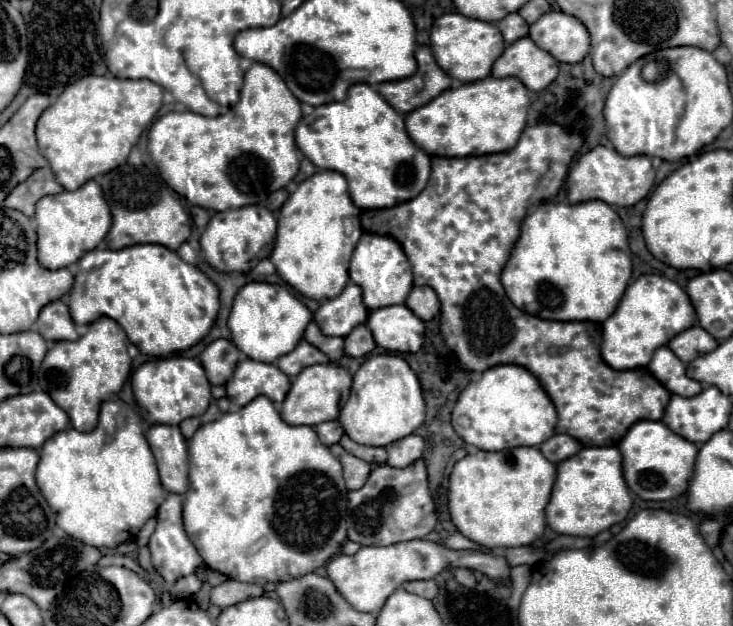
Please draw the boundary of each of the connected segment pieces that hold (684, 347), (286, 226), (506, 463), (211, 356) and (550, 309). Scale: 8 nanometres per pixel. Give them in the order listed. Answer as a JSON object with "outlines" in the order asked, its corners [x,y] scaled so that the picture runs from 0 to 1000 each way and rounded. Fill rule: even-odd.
{"outlines":[[[[943,522],[929,535],[921,535],[910,551],[932,580],[951,573],[951,567],[962,567],[978,554],[978,545],[959,526]]],[[[432,273],[408,292],[378,340],[378,379],[367,414],[381,442],[422,478],[454,478],[476,452],[476,420],[468,407],[471,343],[490,343],[490,334],[473,308],[471,283],[460,273]]],[[[703,714],[686,720],[651,720],[621,740],[613,762],[613,819],[629,855],[664,877],[711,874],[733,864],[744,848],[744,807],[757,768],[757,743],[749,740],[735,714]]],[[[293,542],[271,570],[288,615],[307,615],[326,577],[326,558],[312,542]]],[[[798,321],[798,324],[787,324],[787,327],[776,327],[776,324],[741,324],[741,327],[730,331],[714,350],[711,375],[708,375],[705,388],[700,391],[694,417],[692,417],[692,423],[689,423],[686,436],[683,436],[683,452],[689,458],[692,474],[711,497],[724,500],[724,503],[738,506],[738,510],[754,510],[754,513],[812,513],[812,516],[825,513],[842,494],[842,484],[847,481],[847,471],[850,471],[858,446],[861,446],[861,401],[858,401],[858,385],[855,385],[853,359],[850,359],[847,347],[828,324],[820,324],[820,321]]]]}

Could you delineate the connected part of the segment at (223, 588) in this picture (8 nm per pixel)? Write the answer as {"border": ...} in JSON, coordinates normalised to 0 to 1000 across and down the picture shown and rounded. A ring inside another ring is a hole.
{"border":[[[310,925],[307,931],[296,935],[288,944],[288,963],[307,973],[307,970],[315,970],[318,963],[329,963],[340,954],[356,954],[356,950],[359,950],[359,938],[353,935],[337,935],[337,931]]]}

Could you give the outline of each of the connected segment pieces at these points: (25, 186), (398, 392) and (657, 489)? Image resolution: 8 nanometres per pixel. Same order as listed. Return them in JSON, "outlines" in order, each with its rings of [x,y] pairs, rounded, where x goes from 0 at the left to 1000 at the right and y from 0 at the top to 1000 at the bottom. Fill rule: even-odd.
{"outlines":[[[[56,267],[56,270],[45,273],[45,280],[40,280],[40,286],[26,292],[12,308],[12,318],[7,318],[4,327],[12,334],[23,334],[23,337],[34,340],[37,347],[42,347],[48,340],[48,324],[56,315],[78,312],[83,305],[86,305],[86,299],[75,289],[70,267]]],[[[512,567],[484,596],[479,631],[462,660],[462,676],[484,708],[525,714],[561,695],[577,676],[580,660],[572,609],[555,577],[539,567]]],[[[902,673],[866,676],[858,682],[853,698],[844,704],[844,720],[850,730],[850,762],[858,781],[880,800],[907,800],[918,797],[937,781],[937,768],[945,756],[951,711],[929,701],[929,695],[913,688]]]]}

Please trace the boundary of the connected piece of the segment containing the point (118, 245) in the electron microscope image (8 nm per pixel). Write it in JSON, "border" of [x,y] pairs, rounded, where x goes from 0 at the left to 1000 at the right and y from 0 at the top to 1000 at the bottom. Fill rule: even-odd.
{"border":[[[165,264],[162,270],[141,280],[138,299],[154,340],[154,363],[143,382],[149,398],[168,398],[187,388],[214,388],[231,398],[244,398],[244,391],[261,375],[261,350],[241,313],[217,276],[209,276],[198,264]]]}

